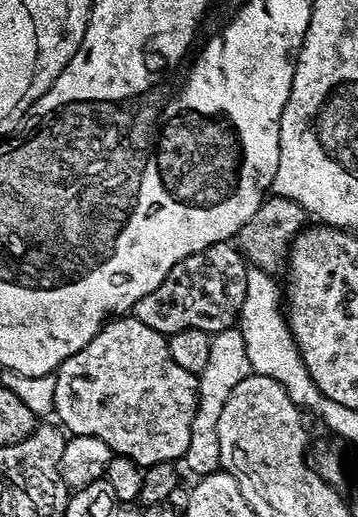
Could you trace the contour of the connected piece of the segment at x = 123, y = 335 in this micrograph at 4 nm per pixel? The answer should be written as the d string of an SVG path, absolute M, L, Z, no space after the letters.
M119 315L107 320L103 324L102 330L85 347L80 351L76 351L76 355L64 359L64 363L56 370L54 377L56 387L53 412L56 416L58 415L59 419L57 418L57 420L67 434L76 437L92 435L96 439L104 439L104 443L108 443L111 454L132 459L139 467L149 467L165 461L174 463L177 462L177 457L178 460L185 458L188 451L188 439L192 436L192 419L198 410L198 377L195 374L184 371L184 367L179 367L174 362L171 353L168 352L168 343L163 334L152 331L152 327L140 323L133 315Z

